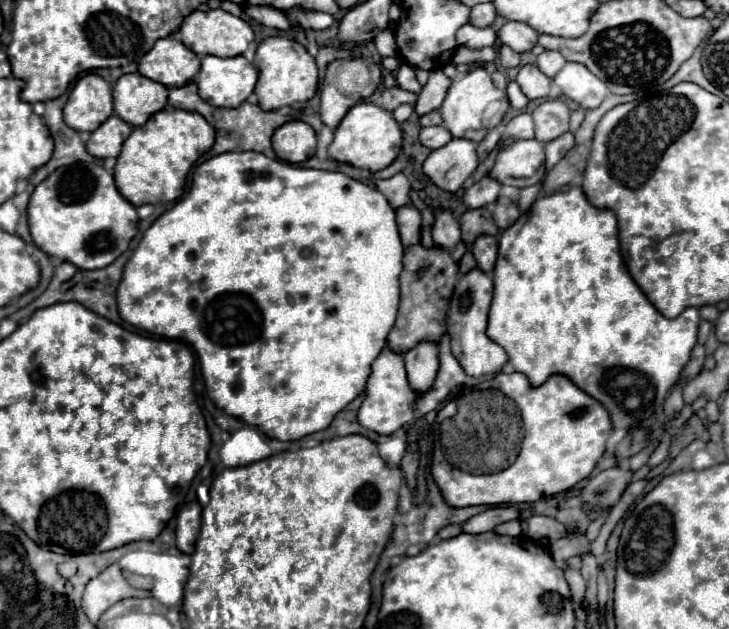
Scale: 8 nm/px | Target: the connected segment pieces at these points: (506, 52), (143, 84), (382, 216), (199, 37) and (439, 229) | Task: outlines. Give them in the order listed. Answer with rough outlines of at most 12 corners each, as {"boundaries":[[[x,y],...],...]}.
{"boundaries":[[[501,46],[499,64],[503,68],[519,66],[519,54]],[[137,72],[113,88],[113,110],[141,126],[167,104],[169,90]],[[225,152],[125,264],[269,438],[325,430],[397,316],[395,210]],[[191,12],[173,36],[197,56],[239,56],[253,42],[245,20]],[[451,210],[433,212],[433,242],[453,250],[461,240]]]}

